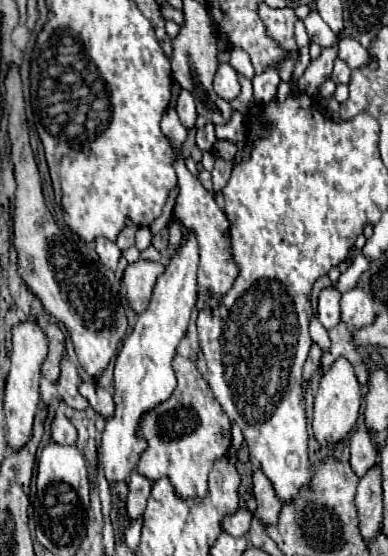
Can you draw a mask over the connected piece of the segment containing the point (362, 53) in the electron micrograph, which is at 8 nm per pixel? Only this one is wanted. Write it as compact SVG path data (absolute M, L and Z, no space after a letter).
M342 37L342 39L338 39L338 57L342 61L346 61L346 65L350 69L356 69L368 61L368 51L356 39Z

